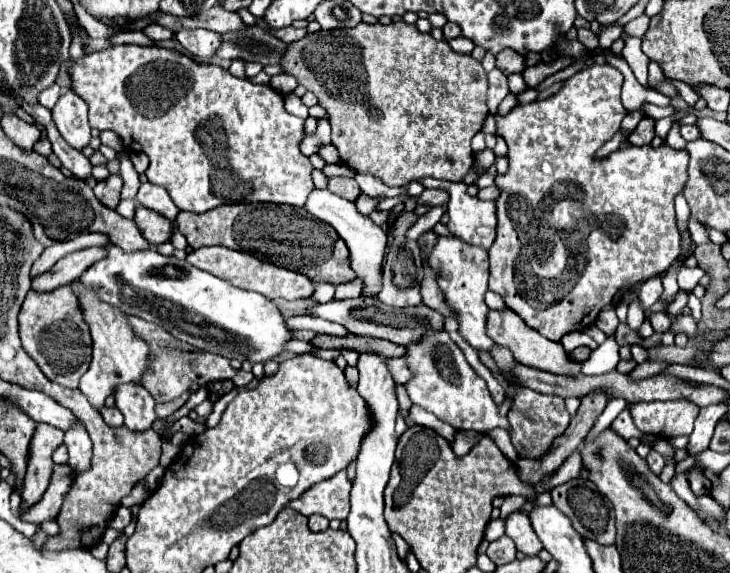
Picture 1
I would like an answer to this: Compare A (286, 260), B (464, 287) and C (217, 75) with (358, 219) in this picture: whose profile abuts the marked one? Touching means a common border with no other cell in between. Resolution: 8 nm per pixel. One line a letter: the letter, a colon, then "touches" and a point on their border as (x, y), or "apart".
A: touches (338, 237)
B: apart
C: touches (308, 197)

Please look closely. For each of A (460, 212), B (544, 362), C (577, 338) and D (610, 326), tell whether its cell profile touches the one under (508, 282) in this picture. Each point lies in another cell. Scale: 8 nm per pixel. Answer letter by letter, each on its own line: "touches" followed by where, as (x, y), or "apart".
A: touches (496, 225)
B: touches (531, 327)
C: touches (570, 332)
D: touches (597, 316)

